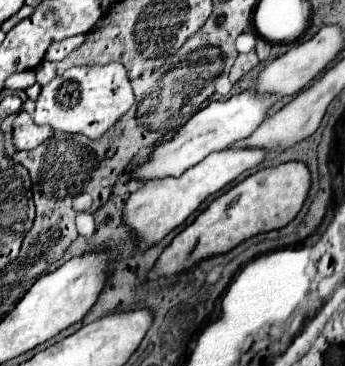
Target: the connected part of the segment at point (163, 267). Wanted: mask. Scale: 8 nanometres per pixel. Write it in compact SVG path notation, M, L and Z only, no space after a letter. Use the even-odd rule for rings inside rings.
M285 162L273 168L261 168L255 174L247 176L225 194L217 196L183 232L179 232L173 242L159 256L157 266L151 272L151 278L173 278L179 272L185 272L195 262L229 252L239 242L269 232L275 228L283 228L289 224L299 210L303 208L311 190L311 170L305 162Z

